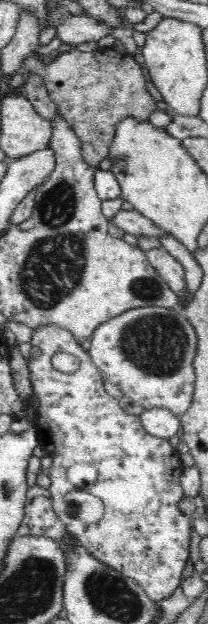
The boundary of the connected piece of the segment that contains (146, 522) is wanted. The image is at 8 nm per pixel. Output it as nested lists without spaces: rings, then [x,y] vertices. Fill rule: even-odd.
[[[50,321],[33,327],[29,341],[39,347],[41,354],[35,359],[25,358],[25,367],[29,371],[31,395],[35,395],[37,401],[34,416],[36,438],[47,455],[51,456],[51,467],[46,470],[54,514],[65,526],[69,537],[75,537],[93,557],[137,582],[153,602],[161,601],[173,595],[174,587],[182,582],[182,571],[190,556],[191,520],[179,508],[179,501],[186,497],[179,480],[184,468],[179,453],[169,440],[149,435],[142,428],[137,415],[127,413],[117,398],[105,392],[101,372],[93,365],[89,353],[73,333]],[[57,352],[75,355],[79,359],[79,369],[64,373],[53,368],[51,358]],[[76,462],[89,463],[97,471],[95,481],[85,483],[78,489],[66,476],[67,469]]]

